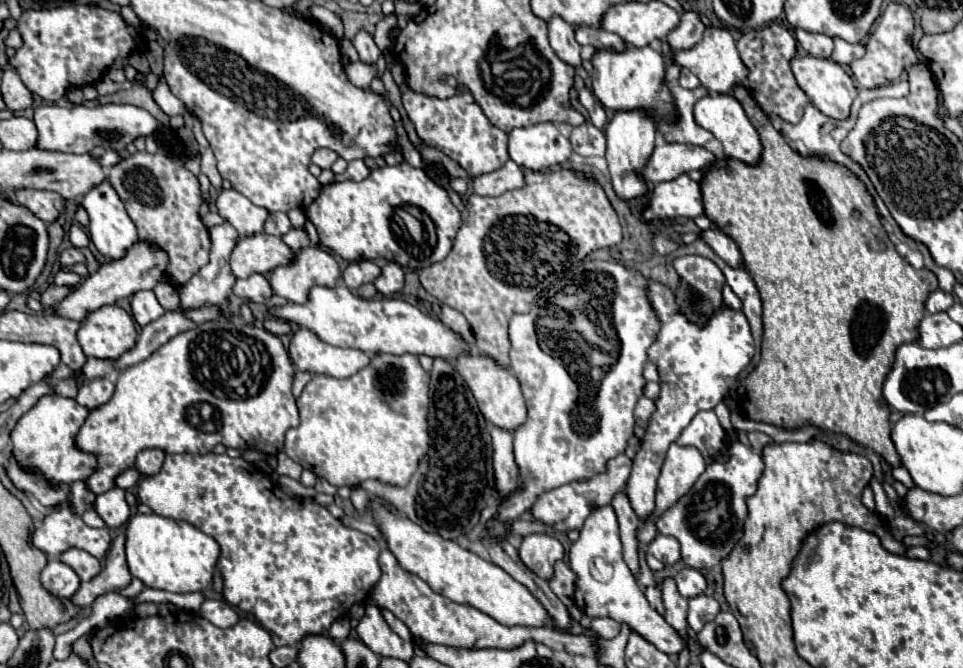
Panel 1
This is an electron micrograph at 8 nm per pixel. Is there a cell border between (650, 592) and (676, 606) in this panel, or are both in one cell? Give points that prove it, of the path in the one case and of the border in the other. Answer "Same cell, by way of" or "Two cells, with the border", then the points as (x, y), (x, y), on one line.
Two cells, with the border (658, 585), (660, 587), (662, 593), (662, 600), (666, 609), (666, 613), (664, 614)

